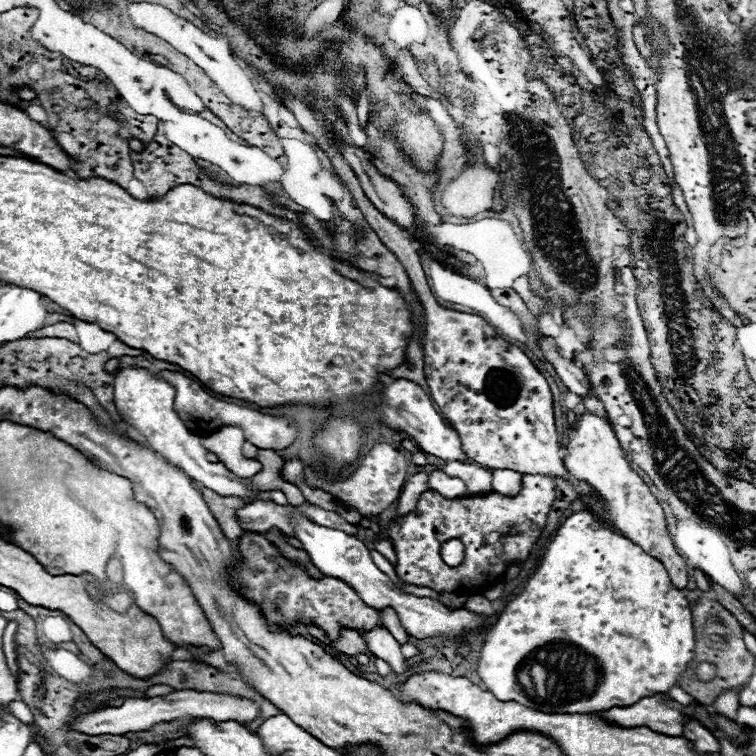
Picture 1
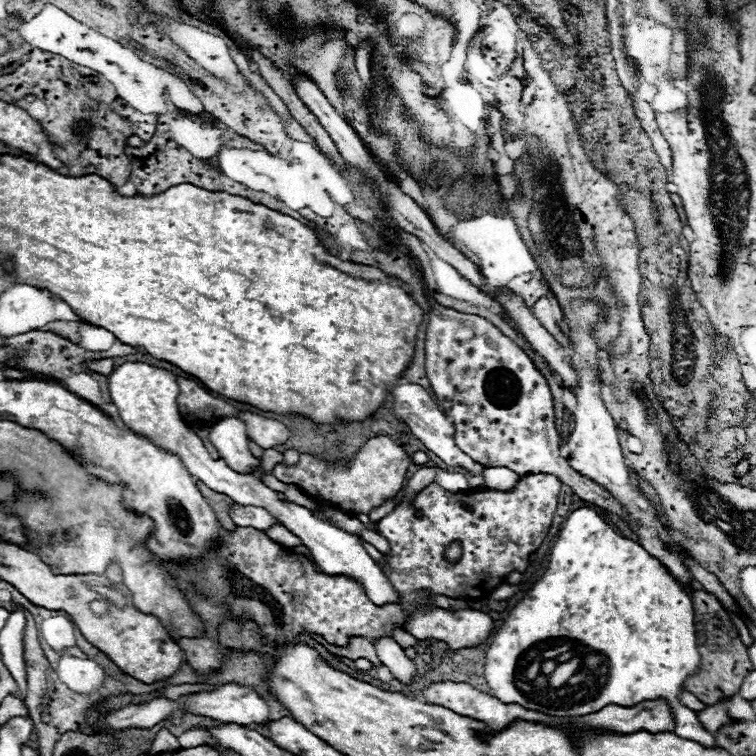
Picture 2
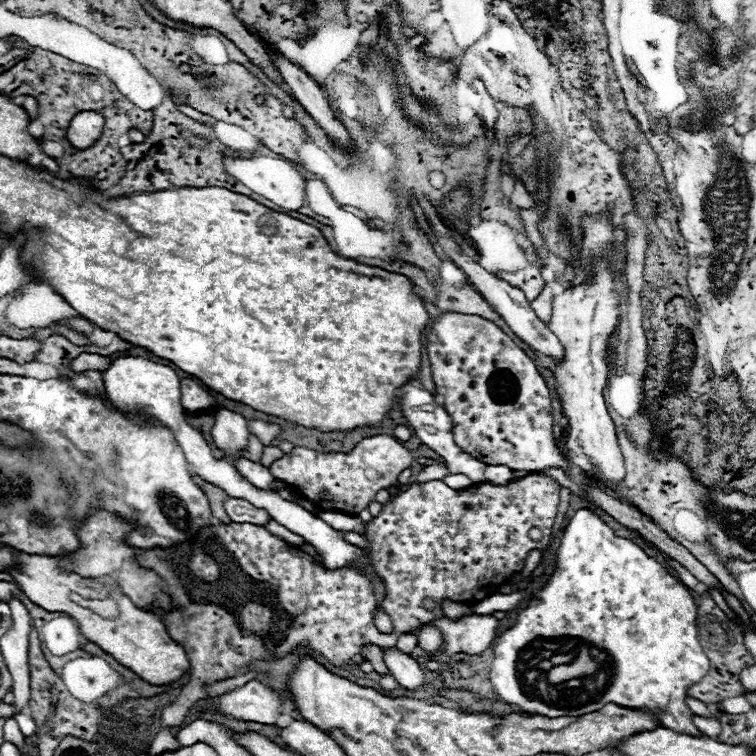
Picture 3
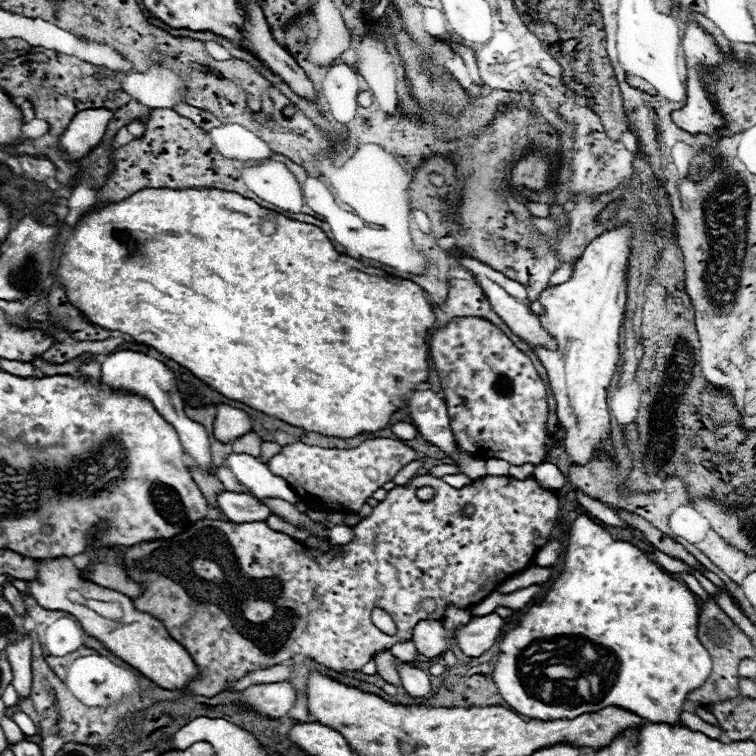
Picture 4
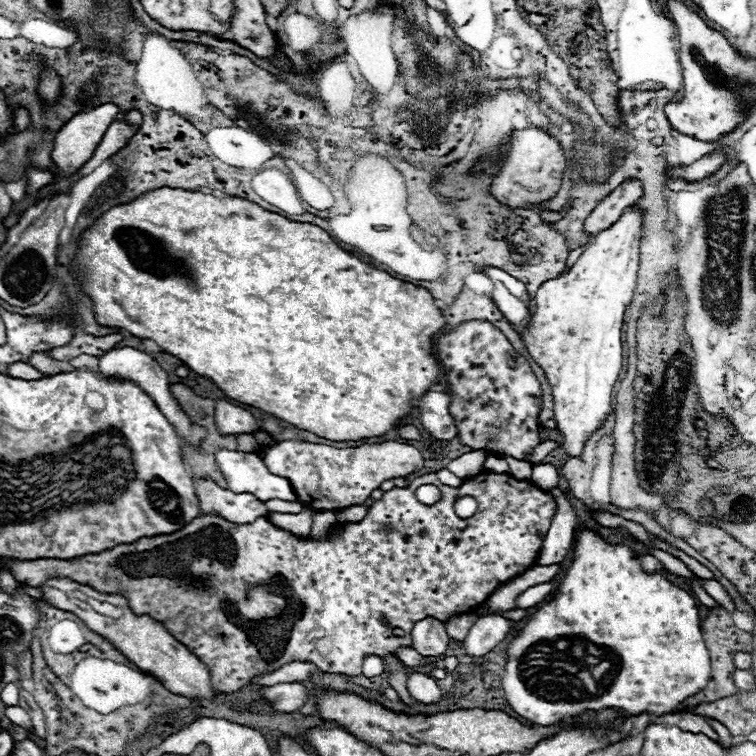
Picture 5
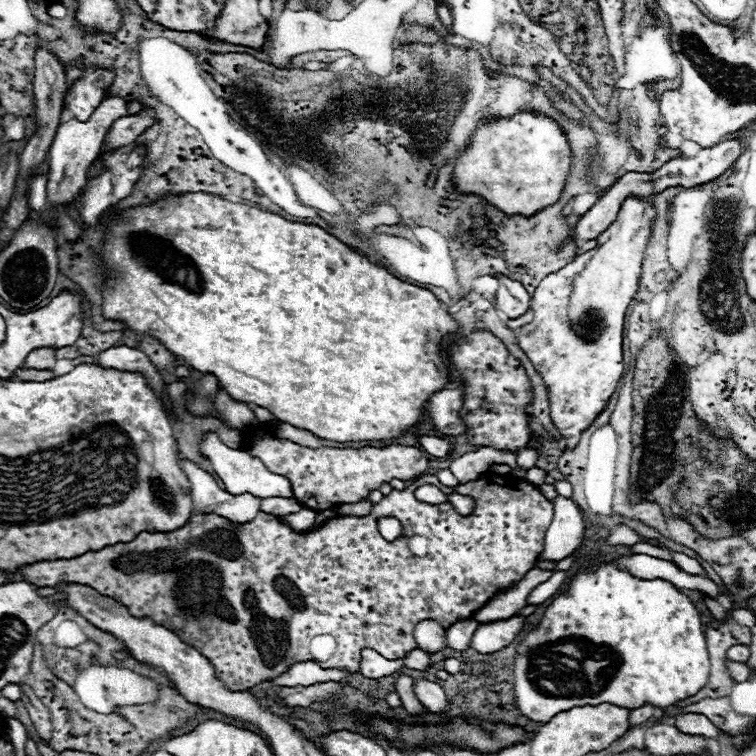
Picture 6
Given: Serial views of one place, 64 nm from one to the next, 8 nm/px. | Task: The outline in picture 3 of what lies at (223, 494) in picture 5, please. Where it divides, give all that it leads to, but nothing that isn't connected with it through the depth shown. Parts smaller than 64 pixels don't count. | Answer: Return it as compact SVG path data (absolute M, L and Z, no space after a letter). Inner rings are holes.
M228 498L224 502L224 508L226 508L226 514L230 516L230 520L236 524L248 522L248 524L256 524L256 526L266 526L270 522L270 516L264 508L256 508L244 500Z

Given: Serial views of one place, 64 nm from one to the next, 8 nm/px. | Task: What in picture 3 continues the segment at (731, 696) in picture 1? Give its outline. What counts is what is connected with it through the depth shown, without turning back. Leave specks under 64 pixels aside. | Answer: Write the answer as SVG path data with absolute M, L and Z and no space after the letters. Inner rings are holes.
M694 716L692 720L696 722L698 730L704 730L706 736L714 738L716 734L720 734L720 720L716 716L710 716L710 718L706 718L706 716Z

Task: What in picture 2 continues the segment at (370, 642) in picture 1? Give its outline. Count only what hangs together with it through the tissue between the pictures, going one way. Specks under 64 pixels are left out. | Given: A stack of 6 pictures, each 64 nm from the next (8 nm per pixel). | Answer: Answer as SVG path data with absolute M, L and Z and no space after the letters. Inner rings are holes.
M390 636L372 640L372 642L374 642L374 648L376 648L376 654L378 654L380 662L390 668L394 678L404 682L404 684L410 684L416 676L416 664L404 654L402 646Z

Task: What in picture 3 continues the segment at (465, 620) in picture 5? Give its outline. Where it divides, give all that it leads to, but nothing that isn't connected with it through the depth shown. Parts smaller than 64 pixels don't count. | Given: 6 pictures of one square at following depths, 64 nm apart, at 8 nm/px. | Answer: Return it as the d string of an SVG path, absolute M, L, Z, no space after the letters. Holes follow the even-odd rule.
M442 600L442 602L440 602L440 608L442 608L442 612L444 612L448 618L462 618L462 616L466 616L466 614L472 612L472 606L470 606L470 604L452 602L452 600Z

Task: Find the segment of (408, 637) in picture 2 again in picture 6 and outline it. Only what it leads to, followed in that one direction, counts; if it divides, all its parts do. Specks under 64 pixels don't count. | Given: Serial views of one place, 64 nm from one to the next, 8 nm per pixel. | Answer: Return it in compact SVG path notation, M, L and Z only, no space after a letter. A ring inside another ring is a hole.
M416 648L404 656L404 664L406 668L412 668L412 670L426 670L430 666L430 654Z

